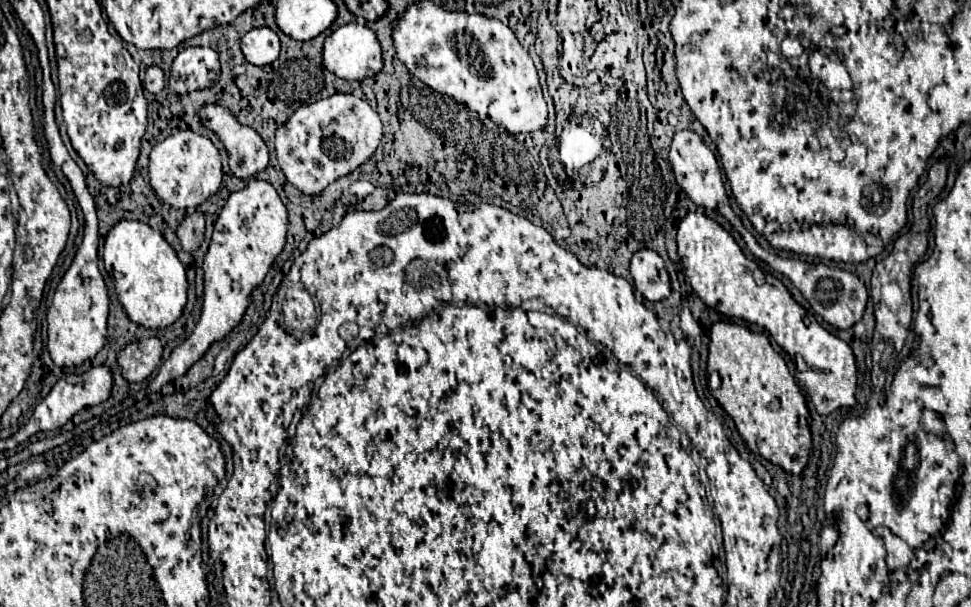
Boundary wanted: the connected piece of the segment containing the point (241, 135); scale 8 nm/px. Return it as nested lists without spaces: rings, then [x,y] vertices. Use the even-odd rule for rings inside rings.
[[[208,103],[208,105],[204,105],[204,107],[198,109],[198,119],[200,119],[200,123],[202,123],[206,129],[210,129],[212,133],[216,133],[218,139],[222,141],[222,145],[224,145],[224,149],[226,149],[226,153],[228,153],[228,167],[230,167],[230,171],[232,171],[236,177],[240,177],[240,179],[250,179],[250,177],[254,177],[256,173],[260,173],[260,171],[266,169],[266,165],[268,165],[268,147],[266,147],[266,143],[262,141],[262,137],[260,137],[254,129],[242,125],[242,123],[230,113],[228,107],[222,107],[220,103]]]

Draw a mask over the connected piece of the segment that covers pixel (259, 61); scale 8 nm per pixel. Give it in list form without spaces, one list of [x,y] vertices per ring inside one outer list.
[[[258,27],[242,37],[242,53],[252,65],[270,65],[280,55],[280,39],[268,27]]]

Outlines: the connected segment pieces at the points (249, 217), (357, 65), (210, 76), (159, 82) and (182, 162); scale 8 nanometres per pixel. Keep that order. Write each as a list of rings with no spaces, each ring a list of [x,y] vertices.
[[[250,179],[244,189],[228,197],[214,223],[212,241],[204,257],[204,305],[200,321],[192,335],[164,361],[158,375],[148,383],[147,393],[159,392],[168,381],[184,375],[214,341],[224,339],[240,323],[250,305],[252,289],[264,281],[270,265],[284,249],[286,229],[288,211],[268,181]]]
[[[352,21],[348,25],[344,25],[344,27],[338,27],[326,39],[322,55],[324,55],[324,67],[328,71],[332,71],[334,75],[338,75],[340,79],[346,79],[346,81],[372,77],[372,75],[376,75],[384,67],[382,49],[380,49],[380,43],[378,43],[374,31],[368,29],[368,25],[360,23],[360,21]]]
[[[210,47],[182,49],[170,69],[170,89],[178,95],[210,87],[220,73],[218,53]]]
[[[156,65],[148,67],[146,77],[144,77],[144,87],[150,93],[160,93],[164,89],[164,73],[162,73],[160,67],[156,67]]]
[[[180,131],[176,135],[166,137],[162,143],[154,145],[150,153],[148,177],[154,193],[168,205],[176,209],[194,211],[202,205],[210,195],[220,189],[222,183],[222,161],[214,143],[198,133]]]

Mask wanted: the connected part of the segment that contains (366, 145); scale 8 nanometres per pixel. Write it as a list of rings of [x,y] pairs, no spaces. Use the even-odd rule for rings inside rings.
[[[336,93],[312,105],[302,105],[276,131],[278,163],[286,179],[302,193],[318,195],[338,177],[352,173],[372,157],[382,139],[382,123],[368,101]]]

